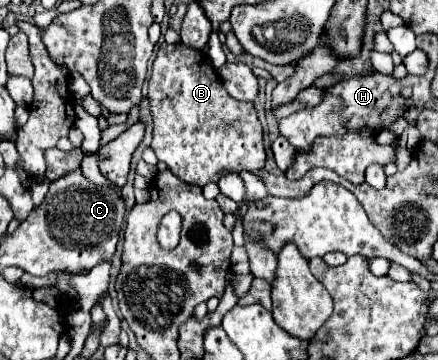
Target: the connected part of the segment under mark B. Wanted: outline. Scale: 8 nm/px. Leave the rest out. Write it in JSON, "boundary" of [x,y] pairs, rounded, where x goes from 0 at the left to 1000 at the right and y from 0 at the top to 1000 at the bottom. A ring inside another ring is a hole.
{"boundary":[[[368,122],[358,161],[349,172],[349,206],[340,222],[340,278],[345,317],[354,339],[345,411],[368,450],[386,461],[386,472],[427,511],[468,517],[477,506],[500,506],[500,494],[537,478],[582,478],[605,461],[605,417],[600,417],[600,361],[587,333],[587,311],[568,283],[541,283],[523,272],[505,217],[491,206],[477,156],[459,139],[427,133],[418,122]]]}

